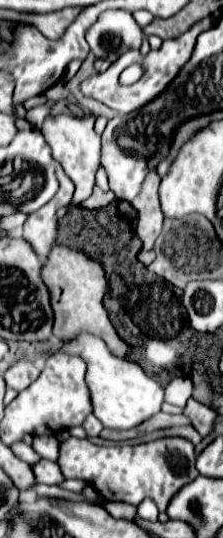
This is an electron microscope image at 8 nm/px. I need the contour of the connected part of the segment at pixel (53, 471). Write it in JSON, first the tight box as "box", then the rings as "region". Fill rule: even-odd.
{"box":[31,460,63,484],"region":[[[39,460],[31,468],[33,468],[35,476],[37,476],[37,482],[41,482],[41,484],[59,484],[59,482],[63,482],[63,474],[57,468],[57,462]]]}

